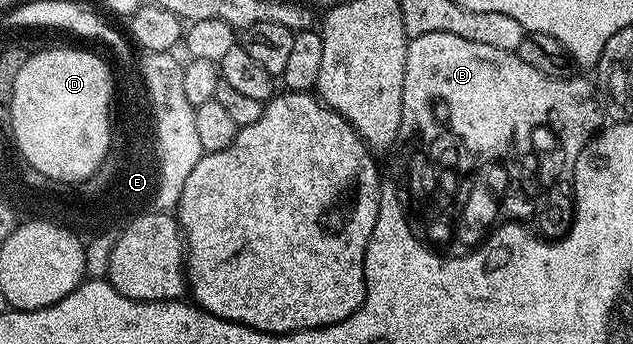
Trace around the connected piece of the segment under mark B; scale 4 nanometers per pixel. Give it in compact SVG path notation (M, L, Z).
M425 32L425 36L411 38L407 44L405 56L405 84L403 96L406 105L411 108L425 108L434 102L443 103L447 108L489 108L506 100L515 98L525 100L531 107L529 113L533 120L545 120L555 130L563 133L563 146L568 156L576 158L590 144L591 139L599 133L605 122L605 110L601 98L595 95L597 86L587 78L551 78L548 74L537 72L537 68L529 68L518 53L501 48L489 48L489 44L477 44L473 40L465 40L462 36L453 36L453 32Z

